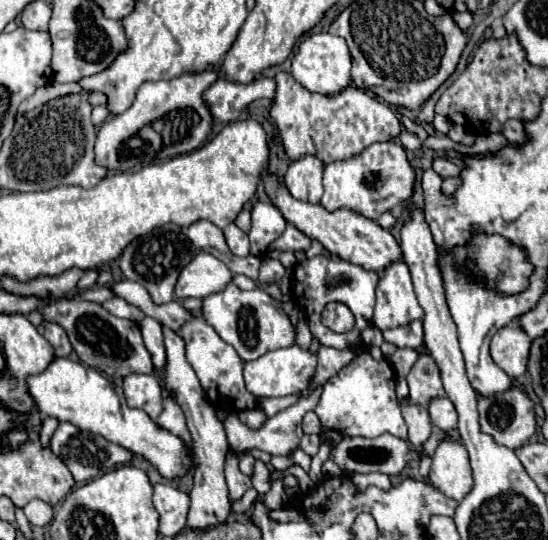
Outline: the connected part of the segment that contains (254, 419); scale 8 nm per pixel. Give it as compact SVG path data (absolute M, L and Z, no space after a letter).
M244 409L244 411L238 411L238 419L244 421L250 429L260 429L260 425L264 425L268 417L258 409Z

